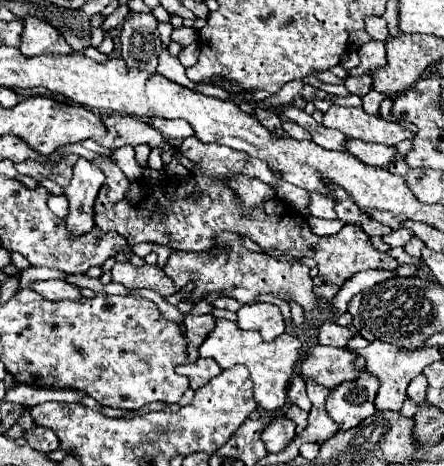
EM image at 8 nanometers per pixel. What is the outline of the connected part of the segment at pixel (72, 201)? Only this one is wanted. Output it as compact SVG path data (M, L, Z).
M79 158L73 170L69 186L63 188L63 194L69 200L69 214L65 216L65 226L73 238L87 234L93 224L93 204L97 192L105 180L105 174L85 158Z

